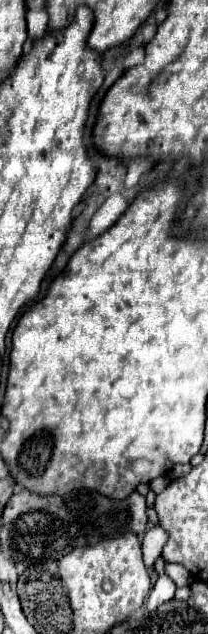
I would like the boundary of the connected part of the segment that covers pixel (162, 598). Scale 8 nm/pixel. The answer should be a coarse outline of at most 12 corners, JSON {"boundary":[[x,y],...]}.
{"boundary":[[161,575],[153,585],[147,603],[149,611],[171,601],[175,583]]}

